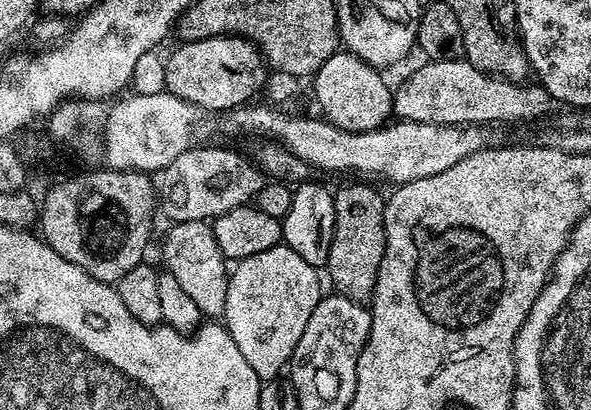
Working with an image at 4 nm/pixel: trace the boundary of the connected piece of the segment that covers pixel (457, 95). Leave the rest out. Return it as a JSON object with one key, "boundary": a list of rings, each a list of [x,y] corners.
{"boundary":[[[463,57],[437,62],[424,60],[421,63],[400,87],[395,87],[392,112],[401,122],[429,122],[439,126],[526,122],[550,113],[554,107],[554,99],[544,91],[543,86],[508,82],[474,68],[474,64]]]}

